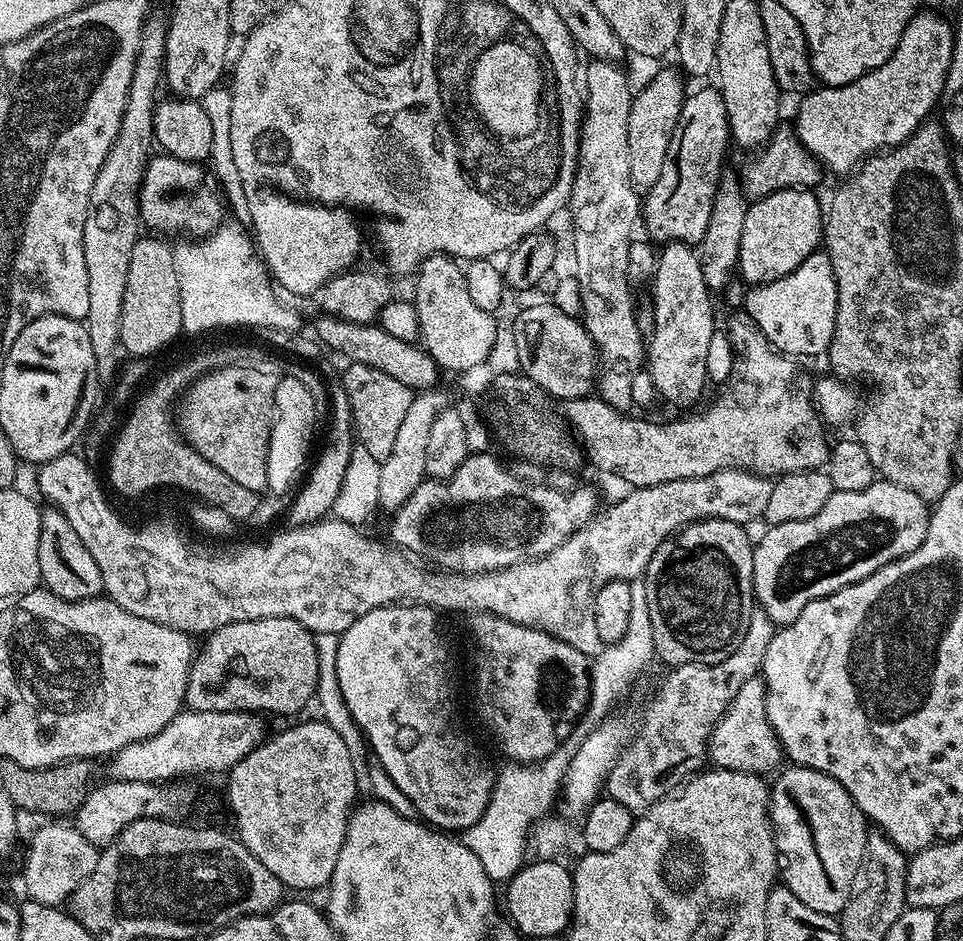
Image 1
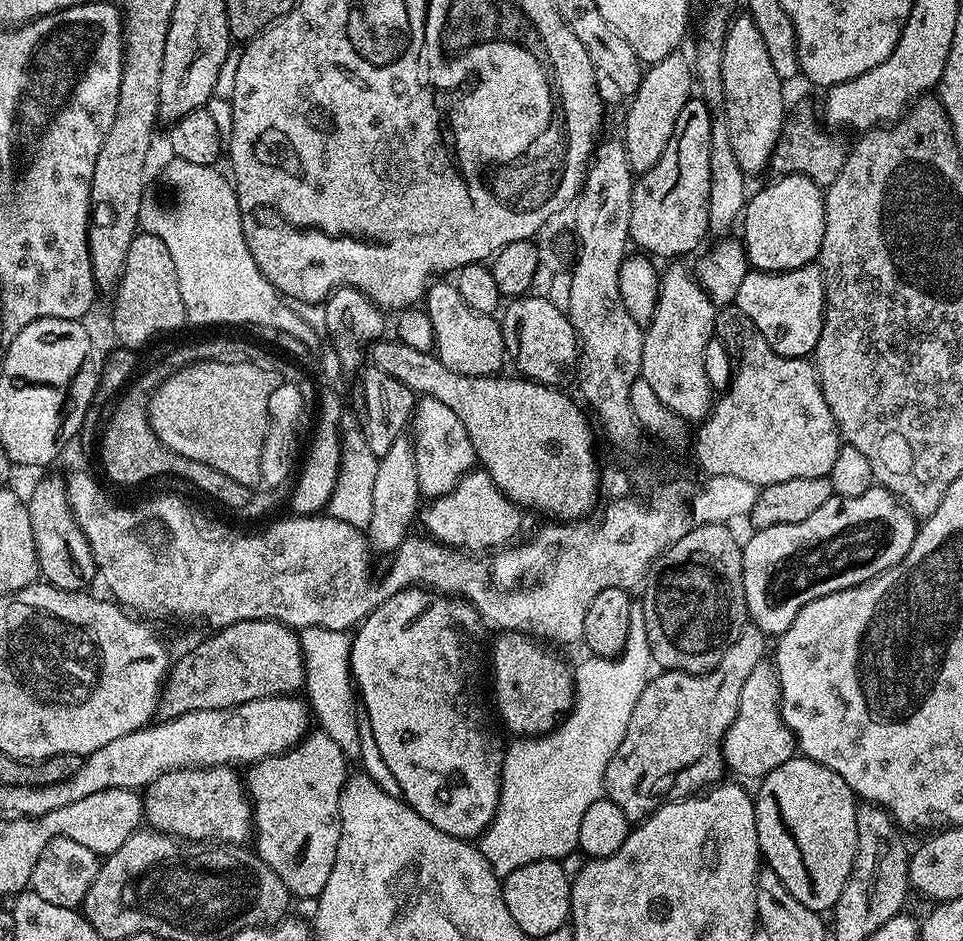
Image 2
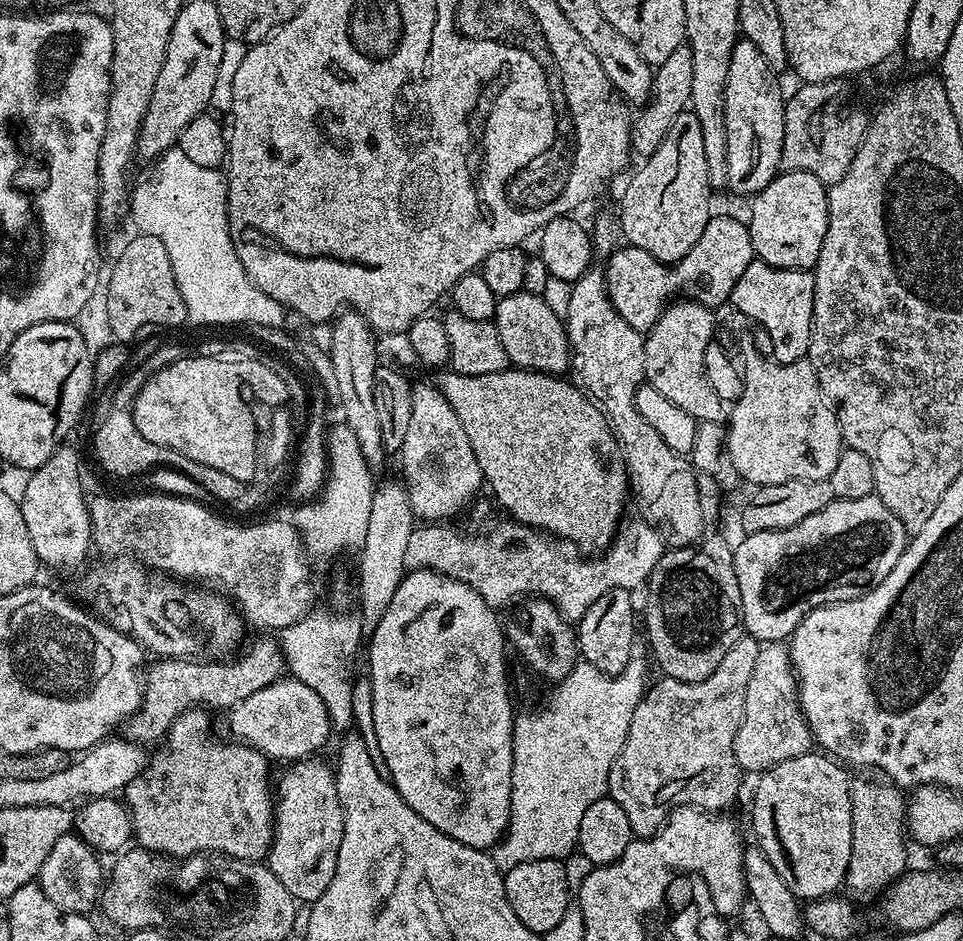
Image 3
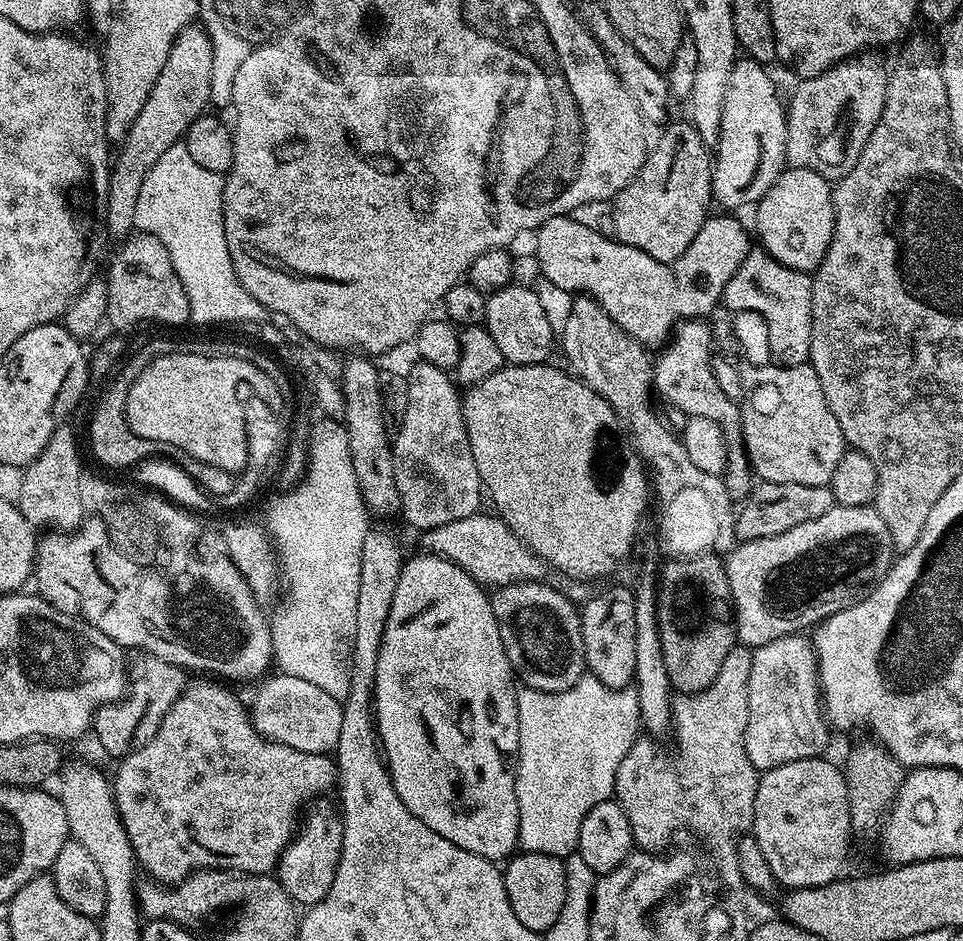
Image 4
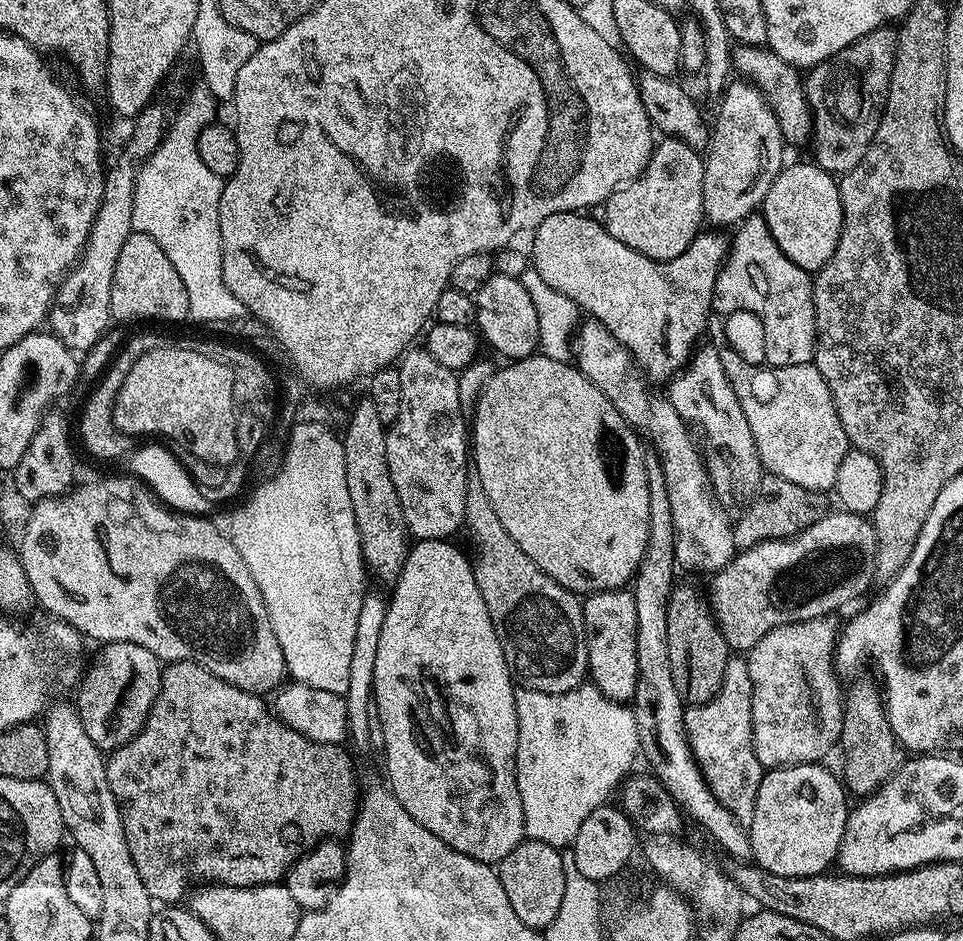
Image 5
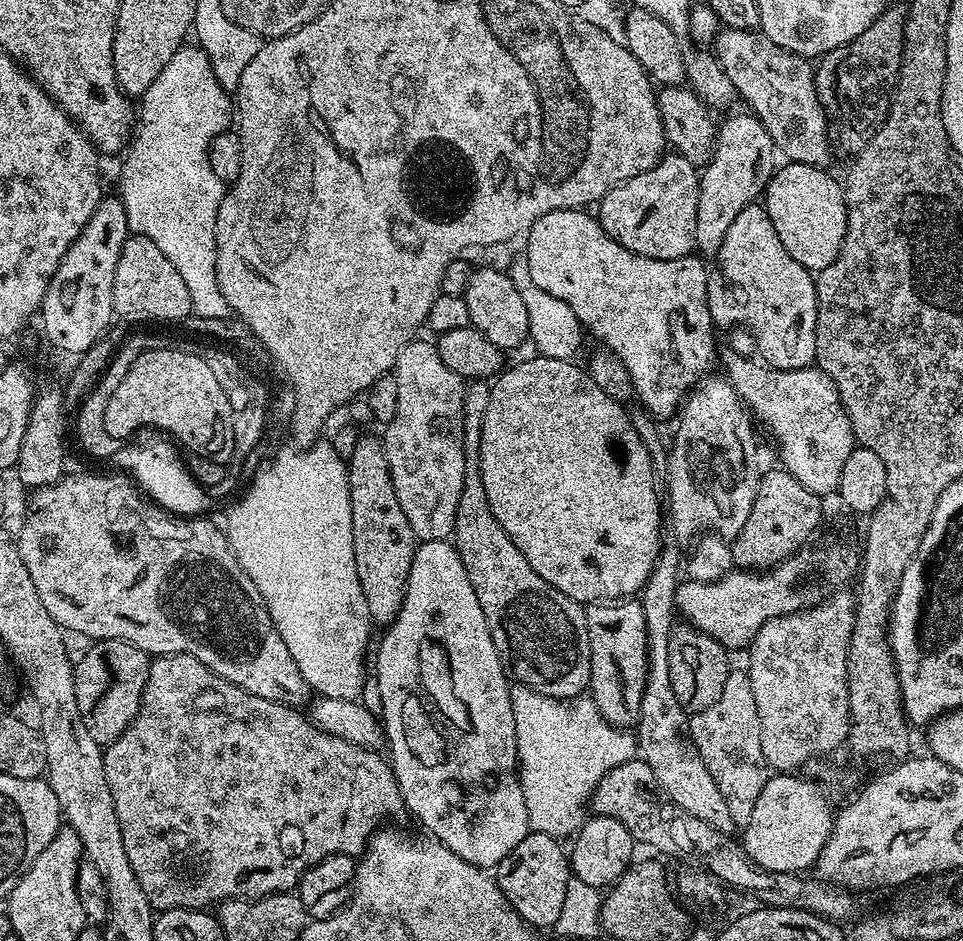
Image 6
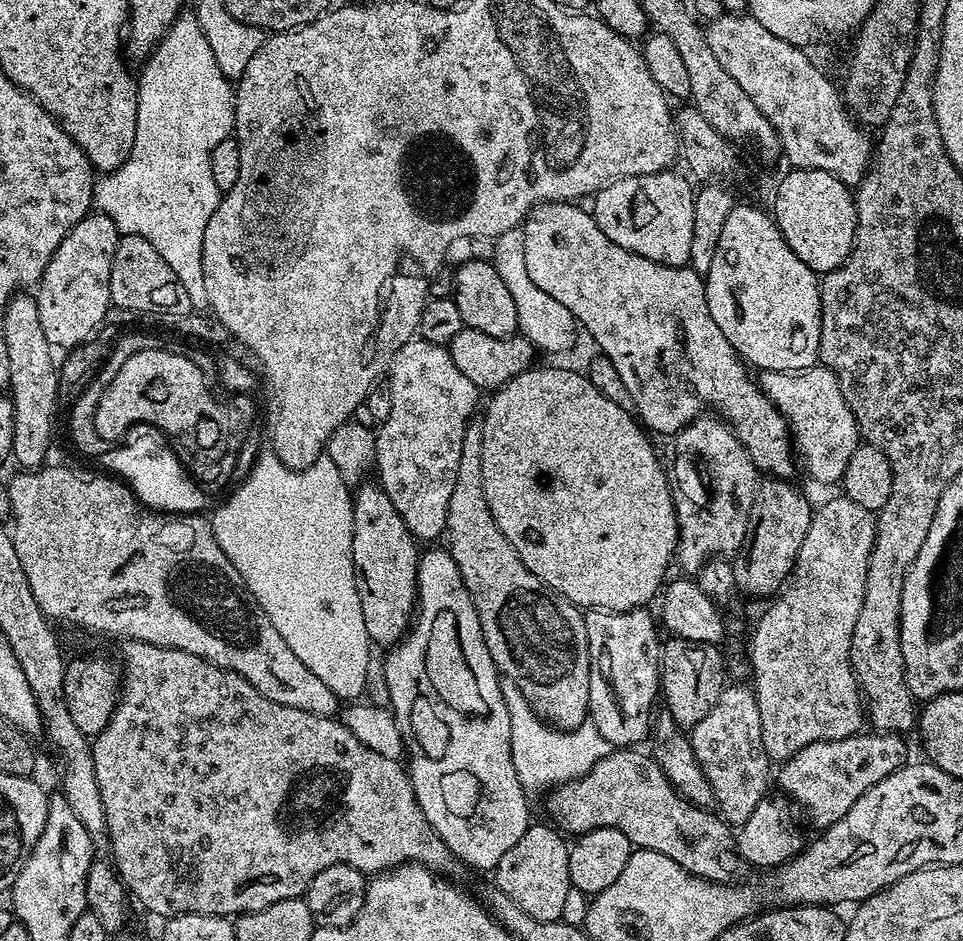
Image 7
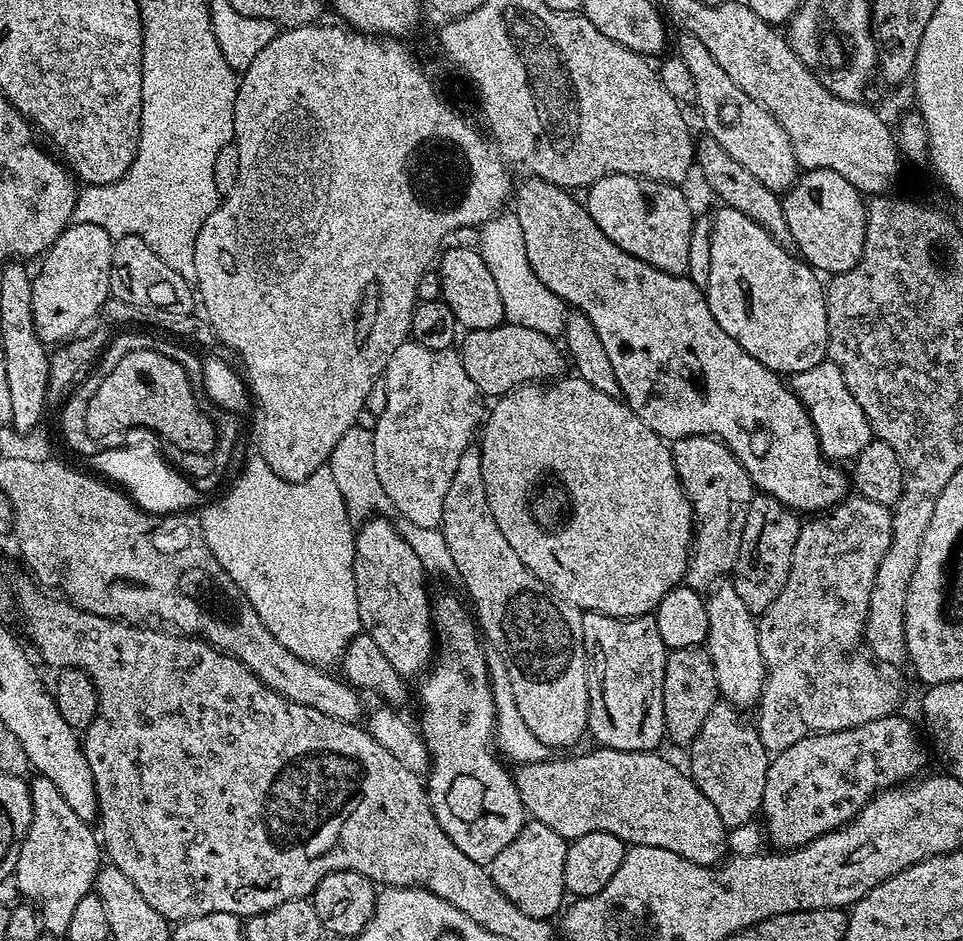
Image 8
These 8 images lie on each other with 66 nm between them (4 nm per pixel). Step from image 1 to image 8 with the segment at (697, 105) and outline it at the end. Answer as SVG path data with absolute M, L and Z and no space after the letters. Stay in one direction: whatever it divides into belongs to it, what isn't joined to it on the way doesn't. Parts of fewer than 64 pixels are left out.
M603 176L587 189L590 218L626 254L642 258L650 266L675 276L685 275L690 262L690 234L694 211L684 197L683 187L643 180L641 176Z

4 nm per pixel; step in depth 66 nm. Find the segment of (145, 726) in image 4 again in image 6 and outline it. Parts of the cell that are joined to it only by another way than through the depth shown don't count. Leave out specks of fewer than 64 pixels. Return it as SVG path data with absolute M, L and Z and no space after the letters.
M97 640L75 661L72 678L78 714L86 726L86 734L102 746L120 737L130 726L140 709L140 695L144 693L144 679L148 676L150 657L138 646L121 640Z

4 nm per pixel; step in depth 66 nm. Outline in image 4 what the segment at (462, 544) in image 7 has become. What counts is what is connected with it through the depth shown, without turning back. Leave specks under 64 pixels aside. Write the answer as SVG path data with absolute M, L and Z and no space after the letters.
M520 580L516 584L499 585L491 593L490 599L494 618L498 622L498 634L502 634L506 658L510 658L512 671L523 687L543 692L561 692L580 681L586 672L580 613L577 605L561 589L559 592L551 588L548 582L539 580Z

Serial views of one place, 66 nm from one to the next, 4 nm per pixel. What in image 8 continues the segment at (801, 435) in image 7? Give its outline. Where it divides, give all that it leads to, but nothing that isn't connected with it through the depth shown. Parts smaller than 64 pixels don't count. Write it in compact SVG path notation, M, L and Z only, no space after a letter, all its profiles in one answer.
M830 362L810 366L810 370L802 370L791 377L790 387L799 398L801 406L808 412L818 442L837 461L851 461L859 452L866 450L866 446L874 439L870 422L862 406L858 406L854 394L850 394L838 366Z

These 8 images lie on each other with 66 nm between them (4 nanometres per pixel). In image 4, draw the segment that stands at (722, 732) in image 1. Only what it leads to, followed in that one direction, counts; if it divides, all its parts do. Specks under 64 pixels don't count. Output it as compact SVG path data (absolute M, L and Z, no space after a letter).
M793 634L783 636L774 642L766 642L766 646L755 649L750 666L750 682L748 683L748 721L746 722L746 758L761 773L770 771L780 764L795 760L815 760L828 744L830 725L822 707L820 691L820 671L816 669L816 649L807 635Z

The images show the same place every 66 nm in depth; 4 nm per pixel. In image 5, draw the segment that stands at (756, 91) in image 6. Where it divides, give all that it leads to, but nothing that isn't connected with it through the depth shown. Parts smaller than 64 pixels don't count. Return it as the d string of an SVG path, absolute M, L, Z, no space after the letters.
M737 43L732 49L732 67L745 81L754 84L758 91L764 93L768 100L768 105L772 107L772 112L776 115L778 126L784 135L785 145L809 143L812 134L812 112L808 109L808 99L804 93L804 82L801 73L792 68L778 54L774 54L767 46L750 46L749 44Z

